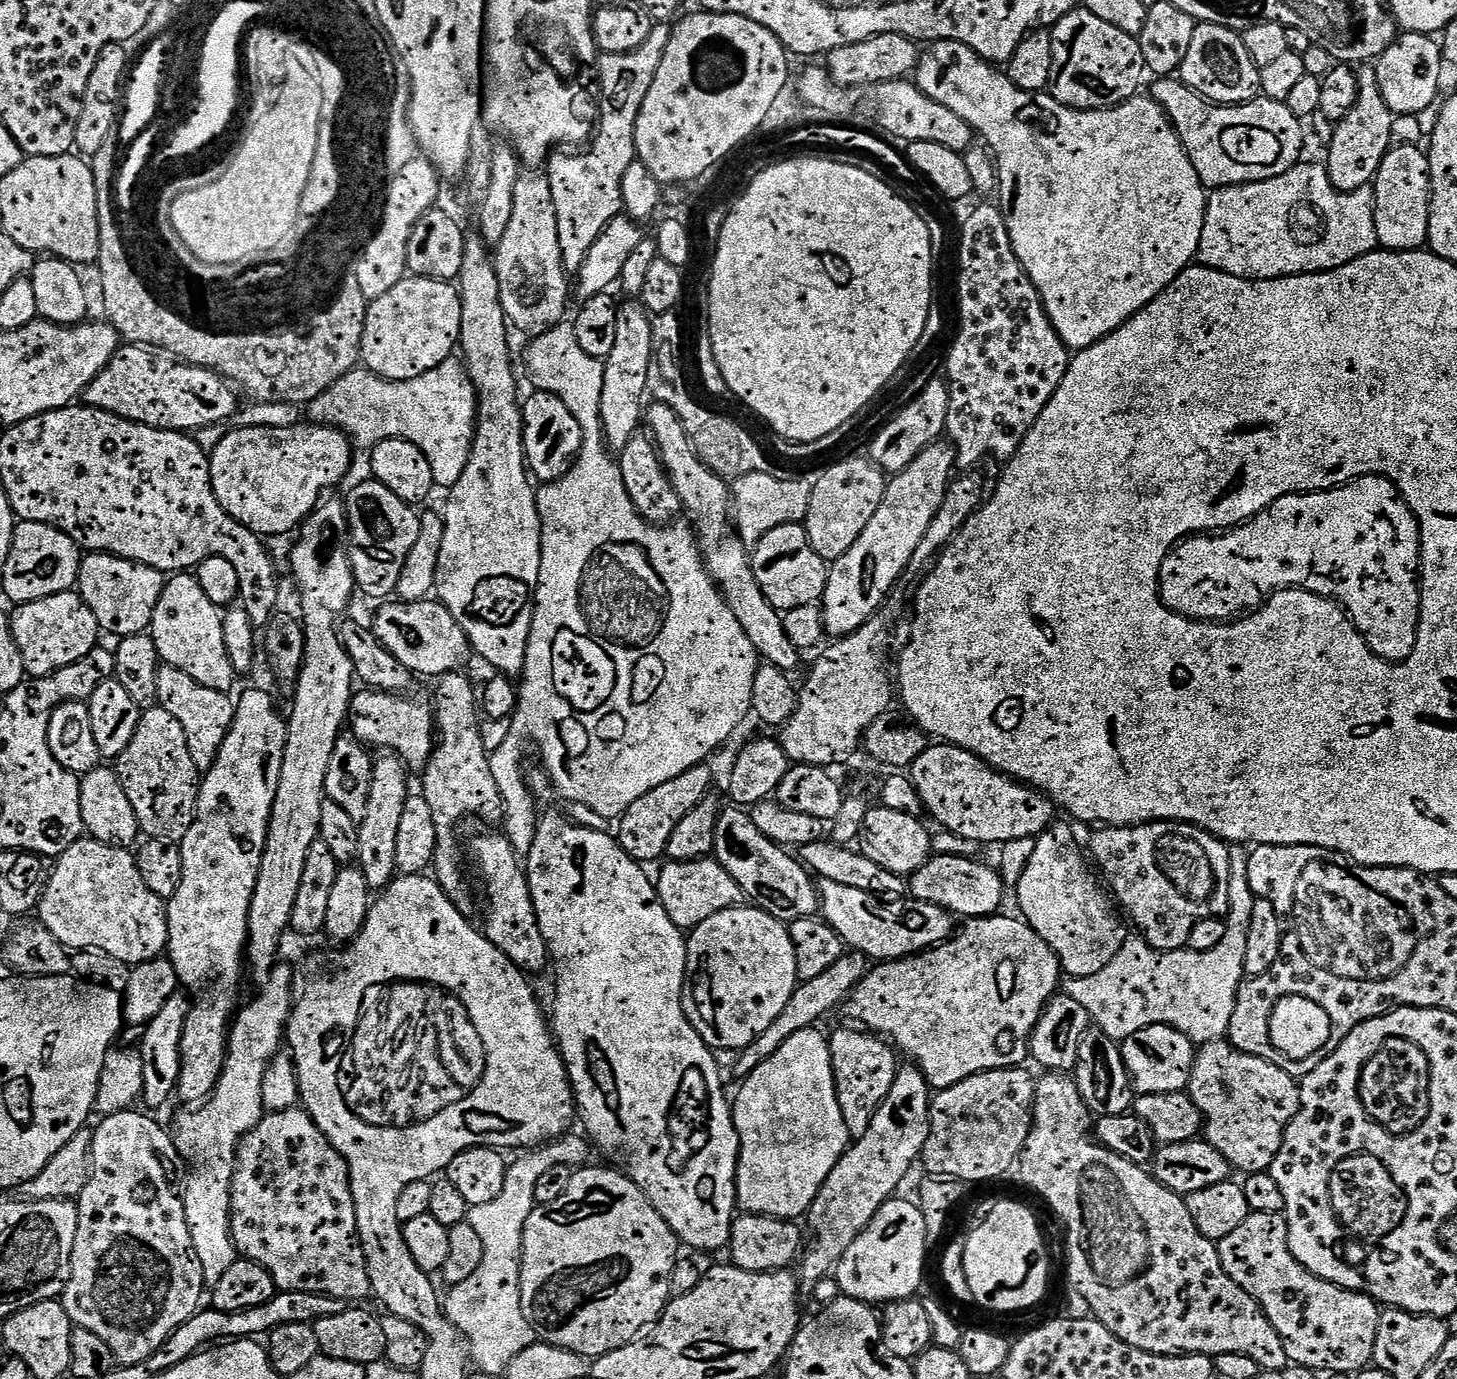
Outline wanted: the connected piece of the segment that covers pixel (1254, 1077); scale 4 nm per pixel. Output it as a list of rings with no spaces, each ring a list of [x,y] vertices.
[[[1225,1039],[1197,1051],[1187,1093],[1204,1118],[1203,1135],[1240,1174],[1267,1172],[1284,1144],[1284,1131],[1300,1109],[1297,1077],[1286,1070],[1235,1048]]]

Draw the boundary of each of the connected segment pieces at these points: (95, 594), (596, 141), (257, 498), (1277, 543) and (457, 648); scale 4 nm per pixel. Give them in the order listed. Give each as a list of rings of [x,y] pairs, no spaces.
[[[88,552],[80,561],[78,591],[100,622],[105,633],[113,632],[116,638],[148,632],[158,598],[166,583],[165,573],[157,568],[111,556],[108,552]]]
[[[656,26],[650,38],[646,38],[638,50],[599,57],[598,112],[604,117],[598,120],[598,127],[587,145],[588,152],[580,152],[577,156],[552,154],[546,161],[546,175],[552,186],[552,200],[558,214],[558,236],[564,267],[569,273],[579,273],[590,246],[598,242],[609,222],[624,212],[623,179],[626,178],[626,170],[630,170],[630,166],[638,159],[638,114],[642,110],[642,102],[646,102],[646,94],[650,94],[650,86],[654,82],[654,74],[658,74],[658,66],[664,57],[669,37],[667,27]]]
[[[307,423],[292,424],[289,428],[232,428],[225,431],[218,446],[211,449],[212,485],[218,502],[222,502],[226,511],[242,522],[242,526],[254,530],[262,538],[295,533],[320,507],[326,496],[324,491],[334,487],[352,468],[354,444],[348,435],[327,424]]]
[[[1369,474],[1357,476],[1355,480],[1341,484],[1338,488],[1328,488],[1325,492],[1293,492],[1290,496],[1278,498],[1270,507],[1264,508],[1256,516],[1250,517],[1234,528],[1221,531],[1219,534],[1197,534],[1180,541],[1172,552],[1162,562],[1160,571],[1160,598],[1164,605],[1180,616],[1187,616],[1189,620],[1203,620],[1205,622],[1228,622],[1233,618],[1245,615],[1246,610],[1255,610],[1269,600],[1273,594],[1283,588],[1304,588],[1319,596],[1326,596],[1336,601],[1344,609],[1347,619],[1351,620],[1352,627],[1360,631],[1361,636],[1368,644],[1368,648],[1376,656],[1384,660],[1399,662],[1410,658],[1418,638],[1420,625],[1420,524],[1409,508],[1407,499],[1400,495],[1399,488],[1386,476]]]
[[[435,599],[413,600],[411,602],[395,602],[379,605],[376,612],[374,631],[376,637],[382,642],[402,666],[406,666],[417,677],[433,676],[439,678],[447,672],[461,671],[468,660],[468,655],[473,655],[474,649],[468,642],[468,635],[458,626],[454,614],[444,604]]]

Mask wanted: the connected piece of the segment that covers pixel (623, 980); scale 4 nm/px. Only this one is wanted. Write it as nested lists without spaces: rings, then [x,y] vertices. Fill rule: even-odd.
[[[563,811],[548,812],[545,816],[543,813],[543,815],[539,817],[532,849],[526,854],[527,876],[533,894],[533,902],[537,910],[537,918],[541,924],[541,930],[545,935],[545,940],[548,943],[548,950],[551,959],[554,961],[554,968],[556,964],[556,1020],[554,1016],[554,1032],[558,1037],[560,1055],[564,1057],[564,1064],[568,1068],[568,1076],[572,1080],[572,1090],[578,1109],[579,1119],[581,1121],[584,1119],[584,1124],[588,1127],[588,1129],[586,1129],[587,1135],[594,1141],[597,1149],[605,1148],[606,1151],[612,1152],[614,1159],[621,1160],[621,1162],[625,1164],[623,1167],[626,1169],[626,1174],[646,1193],[648,1200],[658,1210],[658,1214],[662,1214],[664,1221],[672,1227],[672,1232],[676,1235],[676,1238],[680,1241],[681,1245],[687,1246],[689,1249],[698,1252],[716,1254],[716,1251],[718,1251],[719,1248],[727,1249],[729,1245],[731,1245],[732,1222],[738,1215],[738,1205],[736,1203],[736,1163],[740,1161],[740,1139],[738,1138],[738,1130],[734,1126],[730,1096],[727,1096],[727,1094],[724,1093],[724,1080],[720,1077],[722,1066],[716,1060],[716,1052],[709,1048],[708,1044],[698,1034],[698,1030],[694,1030],[694,1026],[688,1021],[688,1015],[684,1009],[686,985],[690,980],[690,964],[688,968],[690,957],[688,954],[688,942],[685,929],[680,928],[672,921],[670,914],[666,910],[666,906],[660,900],[660,895],[656,893],[653,877],[648,877],[647,874],[644,873],[644,868],[645,865],[641,863],[641,861],[636,860],[623,846],[621,846],[619,839],[617,839],[615,835],[607,832],[599,832],[598,830],[581,828],[576,823],[573,823]]]

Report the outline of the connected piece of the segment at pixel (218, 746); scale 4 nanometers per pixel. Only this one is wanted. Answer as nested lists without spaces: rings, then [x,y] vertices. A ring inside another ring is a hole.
[[[164,664],[158,670],[159,707],[170,710],[178,722],[182,722],[182,730],[186,730],[186,742],[190,742],[190,756],[198,771],[207,774],[214,766],[218,754],[222,750],[222,742],[226,742],[226,734],[234,722],[238,711],[238,704],[226,692],[212,690],[210,686],[199,684],[182,670]]]

